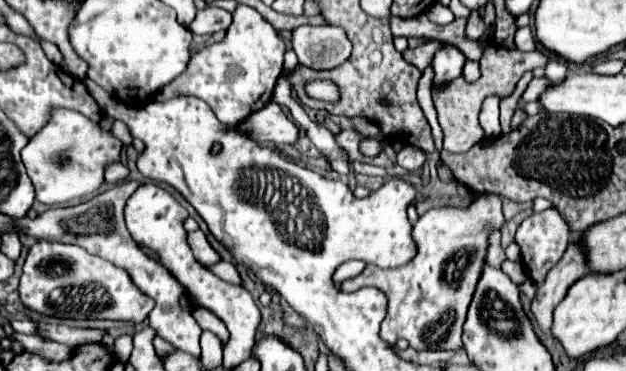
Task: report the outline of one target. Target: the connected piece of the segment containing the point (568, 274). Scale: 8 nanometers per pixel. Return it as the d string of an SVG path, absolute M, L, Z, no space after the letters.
M578 234L572 236L568 250L564 252L562 260L548 272L546 280L538 286L536 298L532 302L532 314L540 326L540 330L548 332L552 326L552 310L556 304L566 296L568 288L588 274L586 258L582 246L578 242Z

